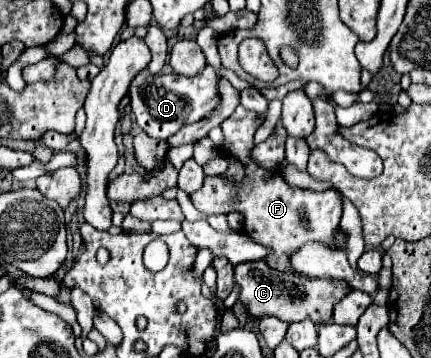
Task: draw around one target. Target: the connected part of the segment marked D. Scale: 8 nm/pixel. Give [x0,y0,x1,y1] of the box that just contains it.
[129,65,219,139]

